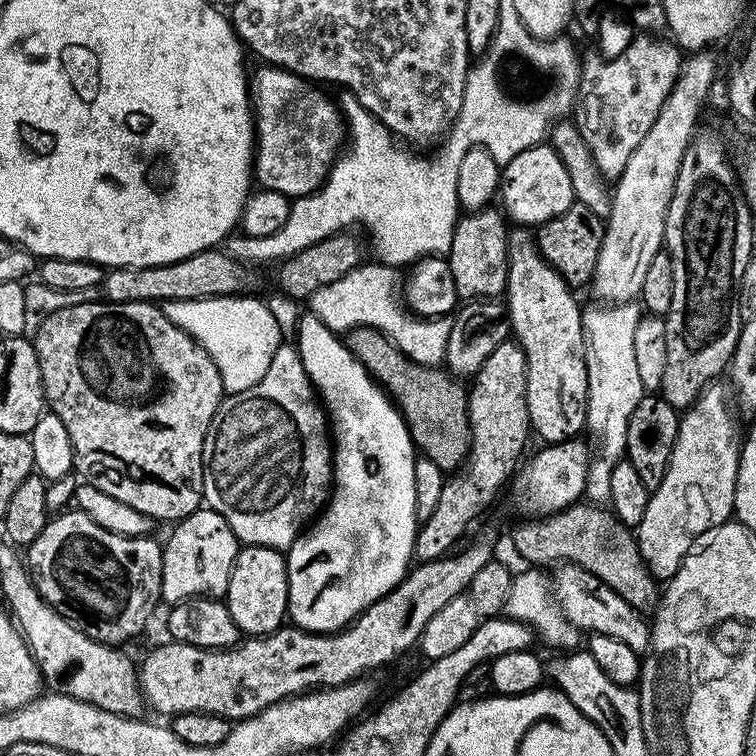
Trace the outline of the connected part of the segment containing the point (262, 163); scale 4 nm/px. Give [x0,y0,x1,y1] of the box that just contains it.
[250,66,346,198]

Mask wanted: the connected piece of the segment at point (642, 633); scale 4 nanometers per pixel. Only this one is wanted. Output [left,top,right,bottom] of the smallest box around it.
[550,563,652,653]

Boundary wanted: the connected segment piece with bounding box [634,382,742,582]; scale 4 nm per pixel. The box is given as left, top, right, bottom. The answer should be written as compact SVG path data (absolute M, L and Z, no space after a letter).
M720 382L705 388L699 400L681 415L666 478L662 478L662 486L651 489L646 514L634 530L644 564L657 581L671 580L695 540L706 530L729 523L736 507L742 432L732 421L734 408L729 403L729 389L724 388Z

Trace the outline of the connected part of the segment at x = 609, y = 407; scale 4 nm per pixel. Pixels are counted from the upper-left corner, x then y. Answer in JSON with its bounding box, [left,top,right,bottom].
[583,303,646,504]

